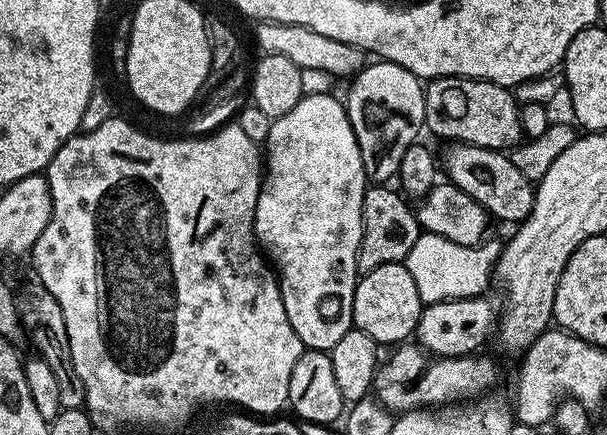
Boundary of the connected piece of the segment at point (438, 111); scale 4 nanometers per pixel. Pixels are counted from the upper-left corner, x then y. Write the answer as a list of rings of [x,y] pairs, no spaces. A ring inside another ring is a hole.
[[[437,76],[425,88],[425,128],[440,136],[443,142],[472,144],[482,148],[511,150],[520,143],[523,128],[519,125],[519,109],[512,89],[502,88],[488,80],[471,80],[467,76]]]

